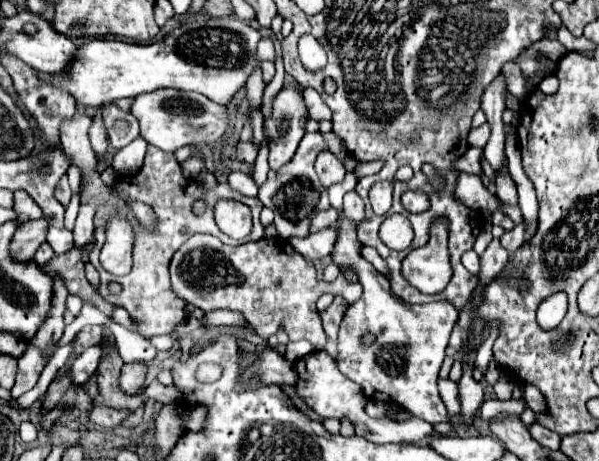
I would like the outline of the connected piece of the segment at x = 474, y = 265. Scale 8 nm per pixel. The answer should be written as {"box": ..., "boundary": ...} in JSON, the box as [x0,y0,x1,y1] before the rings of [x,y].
{"box":[463,251,481,273],"boundary":[[[467,251],[465,255],[463,255],[463,265],[471,271],[471,273],[479,273],[481,271],[481,259],[479,259],[479,255],[475,253],[475,251]]]}

